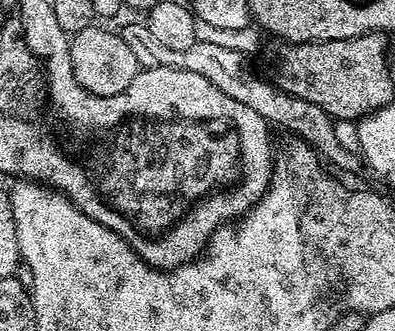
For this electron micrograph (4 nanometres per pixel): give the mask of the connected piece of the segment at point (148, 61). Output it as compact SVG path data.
M145 23L121 26L120 32L124 43L132 47L132 55L136 55L136 63L142 69L176 67L193 76L208 79L208 83L212 83L212 87L220 87L220 91L224 91L228 99L236 99L236 103L244 103L244 107L252 107L252 111L256 111L256 115L260 115L271 126L279 125L297 140L305 141L319 158L325 159L331 166L334 164L335 170L354 169L360 165L359 158L351 150L340 147L340 139L333 130L335 118L329 117L320 107L316 107L316 103L308 103L308 99L300 99L284 92L273 80L265 81L264 78L257 77L246 62L249 61L247 54L228 51L228 47L219 47L216 43L204 43L200 40L194 41L192 47L184 47L184 51L172 51L164 47L164 43L156 39L156 35L152 35Z

